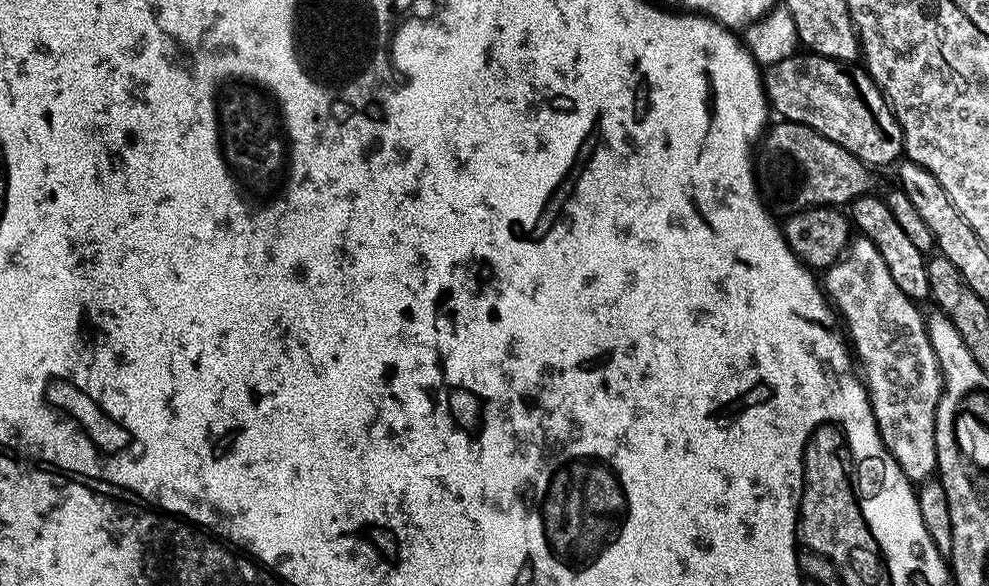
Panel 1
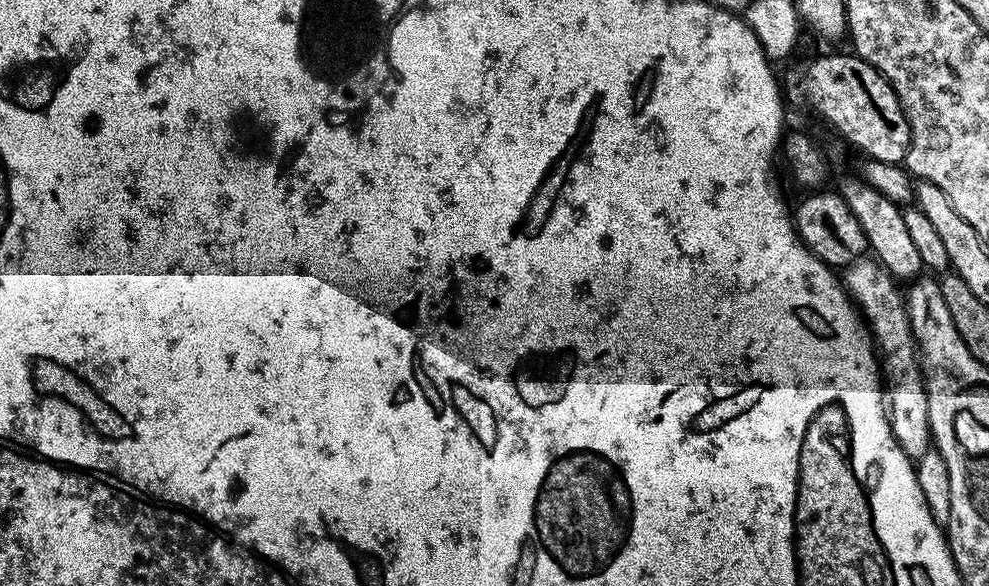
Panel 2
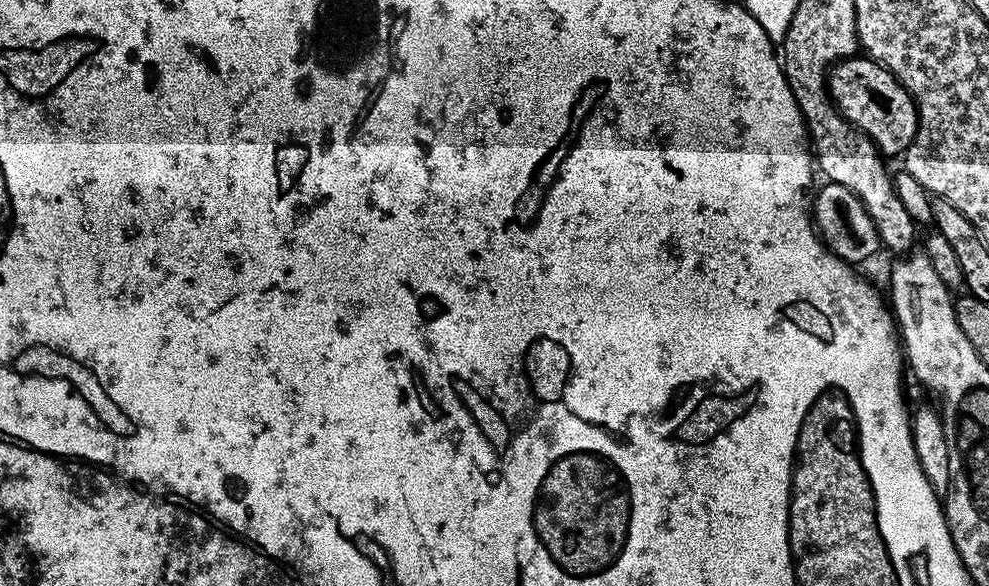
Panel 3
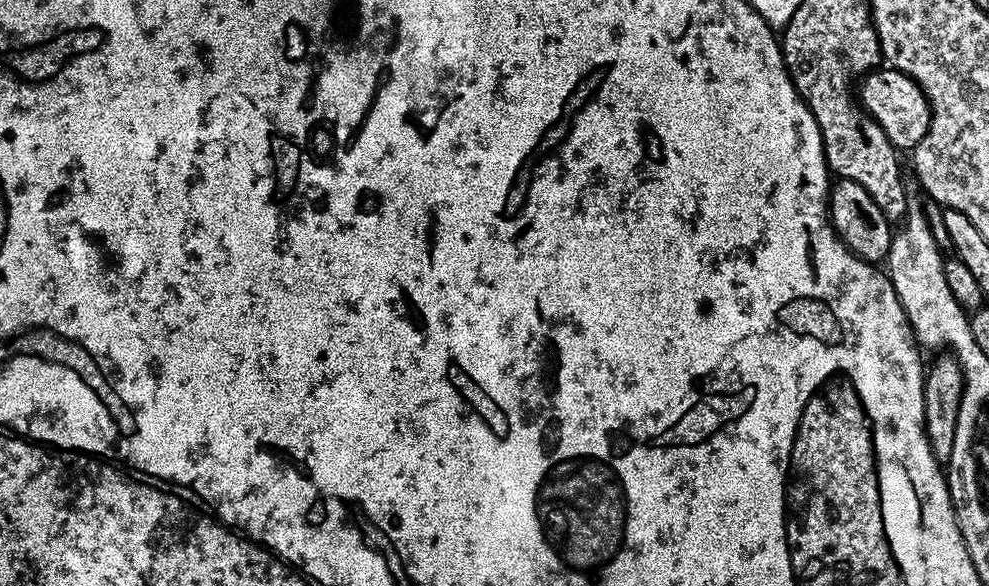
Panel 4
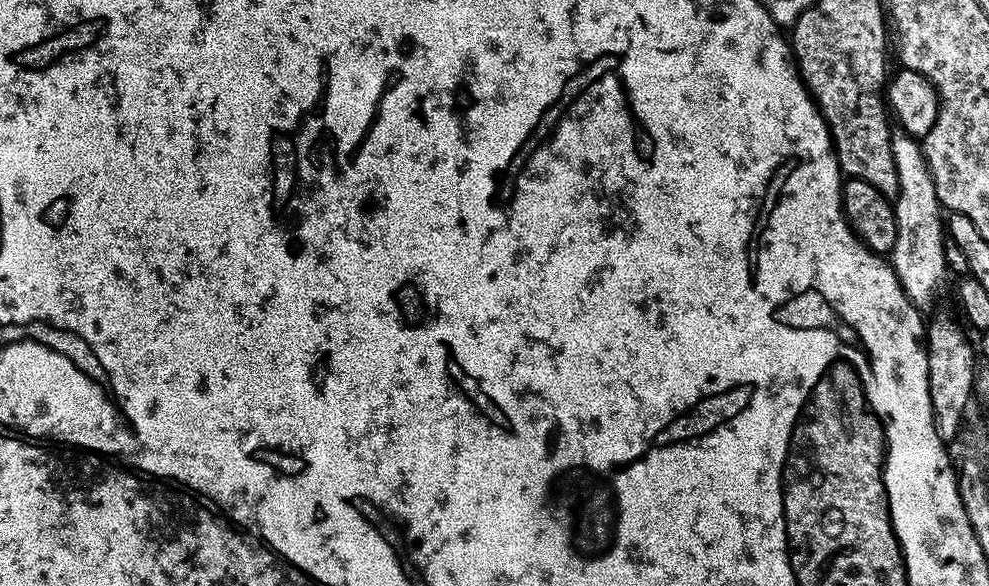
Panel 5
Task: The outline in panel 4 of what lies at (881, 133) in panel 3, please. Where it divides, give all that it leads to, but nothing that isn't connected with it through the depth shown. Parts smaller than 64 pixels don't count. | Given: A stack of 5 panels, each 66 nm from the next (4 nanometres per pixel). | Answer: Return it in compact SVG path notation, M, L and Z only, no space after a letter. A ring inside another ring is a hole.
M880 66L869 72L859 81L858 99L860 107L876 119L886 138L890 138L890 142L898 150L916 148L918 142L926 138L926 130L930 130L932 117L926 94L920 89L918 82L914 82L897 68Z

